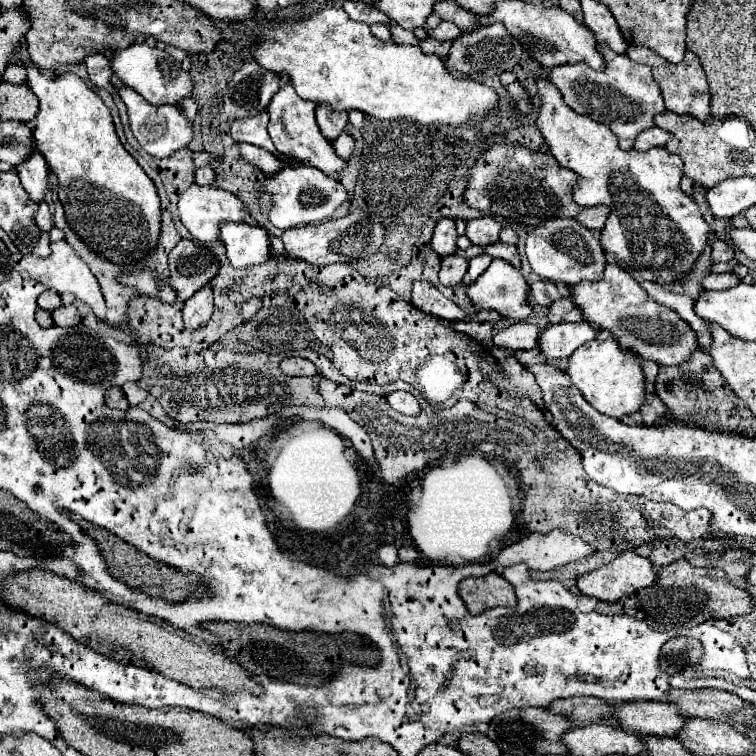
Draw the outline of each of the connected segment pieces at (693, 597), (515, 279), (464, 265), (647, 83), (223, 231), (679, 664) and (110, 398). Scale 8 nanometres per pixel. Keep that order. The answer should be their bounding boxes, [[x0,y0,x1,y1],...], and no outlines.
[[636,560,752,630],[468,258,532,320],[440,254,468,286],[550,44,666,152],[220,224,272,268],[660,636,702,674],[106,386,128,410]]

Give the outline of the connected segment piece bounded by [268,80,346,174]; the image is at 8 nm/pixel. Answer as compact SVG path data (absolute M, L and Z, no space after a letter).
M286 80L286 84L272 96L272 102L268 104L270 112L270 138L276 144L276 150L282 152L284 156L292 156L294 160L302 160L310 166L320 168L324 174L334 174L342 172L346 168L346 162L332 152L332 146L324 136L320 136L320 128L316 128L316 118L314 118L314 108L316 104L308 104L308 100L300 100L292 88L292 80Z

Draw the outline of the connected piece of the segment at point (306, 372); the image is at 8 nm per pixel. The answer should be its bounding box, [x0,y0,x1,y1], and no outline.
[280,358,318,376]

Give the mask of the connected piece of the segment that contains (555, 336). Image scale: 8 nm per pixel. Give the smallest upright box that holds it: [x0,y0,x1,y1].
[538,322,598,358]

